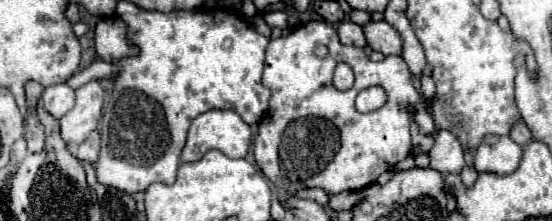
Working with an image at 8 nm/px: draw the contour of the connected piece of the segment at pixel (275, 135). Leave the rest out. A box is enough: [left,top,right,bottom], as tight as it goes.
[254,21,434,195]

